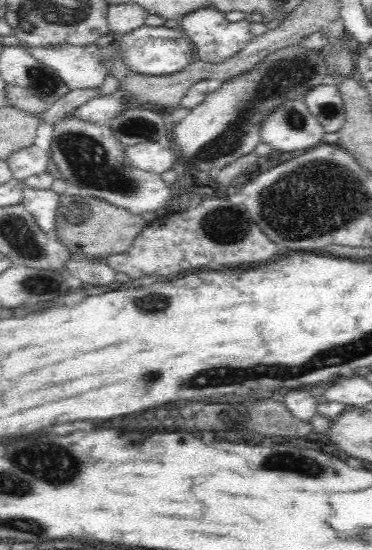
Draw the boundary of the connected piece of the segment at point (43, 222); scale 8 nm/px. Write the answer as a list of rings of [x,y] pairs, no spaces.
[[[25,186],[22,189],[20,204],[35,219],[40,229],[53,234],[54,217],[58,207],[59,193],[51,189],[32,189]]]

